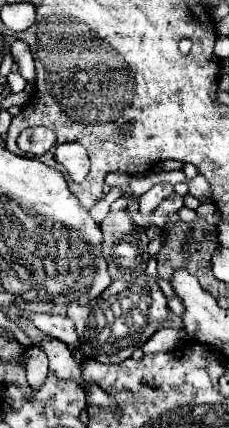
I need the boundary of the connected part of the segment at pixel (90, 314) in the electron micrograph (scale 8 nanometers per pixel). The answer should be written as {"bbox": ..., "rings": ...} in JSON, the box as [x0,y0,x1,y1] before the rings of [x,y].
{"bbox":[67,275,167,363],"rings":[[[147,275],[113,281],[101,297],[89,301],[89,305],[79,305],[77,301],[67,305],[67,317],[75,323],[85,357],[99,363],[119,363],[131,357],[133,351],[141,349],[143,343],[161,327],[167,315],[167,299],[157,281]]]}

